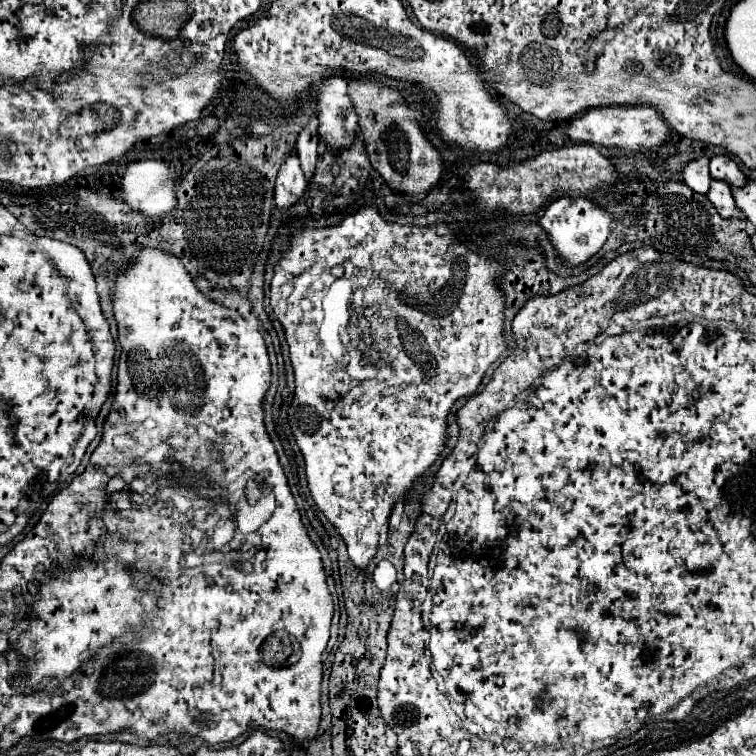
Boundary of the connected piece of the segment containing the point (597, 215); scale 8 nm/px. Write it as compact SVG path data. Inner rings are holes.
M563 197L547 207L545 215L539 219L539 225L549 235L549 241L555 247L557 257L563 261L563 265L573 269L583 265L589 257L593 257L603 247L603 243L609 237L611 219L613 219L611 213L601 211L585 197L571 197L571 199Z

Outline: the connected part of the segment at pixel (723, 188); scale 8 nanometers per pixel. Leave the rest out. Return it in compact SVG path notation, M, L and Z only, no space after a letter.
M713 179L713 185L711 185L709 193L707 193L707 199L713 203L713 207L717 209L717 213L723 219L735 217L735 199L731 195L729 185L725 185L723 181L715 181Z

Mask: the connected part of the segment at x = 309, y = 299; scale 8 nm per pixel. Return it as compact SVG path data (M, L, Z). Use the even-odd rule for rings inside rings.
M363 207L353 215L347 215L341 225L337 227L325 227L325 229L303 229L303 233L297 233L291 239L291 249L283 253L279 265L275 267L275 275L271 281L271 305L275 311L275 317L281 321L285 335L287 335L287 343L289 343L289 353L291 353L291 363L295 369L295 399L293 405L289 407L289 421L291 421L291 429L293 435L297 439L297 445L305 457L305 465L307 465L307 481L309 481L309 489L313 495L315 505L325 513L325 517L335 525L335 529L339 531L339 535L343 537L345 545L347 545L347 553L351 557L351 561L359 567L365 569L367 563L373 559L377 547L379 547L379 537L383 527L389 521L391 509L397 503L397 497L405 497L413 485L425 475L425 471L429 469L429 465L433 465L433 461L437 459L439 451L445 445L445 419L447 413L451 409L451 405L461 399L461 397L469 397L477 391L485 371L489 369L489 365L505 351L505 339L503 339L503 293L497 287L497 275L503 273L505 263L487 259L485 255L475 255L471 253L465 245L457 243L453 239L453 233L449 227L445 227L443 223L433 225L433 227L415 227L415 225L397 225L397 223L387 223L377 207ZM375 257L387 257L393 261L393 265L397 267L393 269L377 269L373 267L373 259ZM335 265L343 265L345 267L345 277L349 279L351 275L355 275L355 271L363 271L363 285L365 289L353 289L353 299L351 299L351 311L353 315L357 315L357 319L361 319L361 333L377 333L379 337L385 339L385 347L377 353L375 357L369 361L371 367L377 369L377 375L373 379L363 379L363 381L355 381L351 379L345 371L341 371L341 365L335 363L333 359L329 359L329 353L325 353L325 347L319 339L319 321L321 321L321 313L315 311L315 301L313 295L321 293L325 287L329 287L335 277L331 275L331 269Z

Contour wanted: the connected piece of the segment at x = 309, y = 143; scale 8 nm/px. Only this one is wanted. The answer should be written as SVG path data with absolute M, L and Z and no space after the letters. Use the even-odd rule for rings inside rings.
M313 117L305 129L301 131L299 139L297 139L297 157L301 161L301 169L307 177L307 181L313 179L315 173L315 165L317 165L317 145L319 145L319 137L317 137L317 117Z

